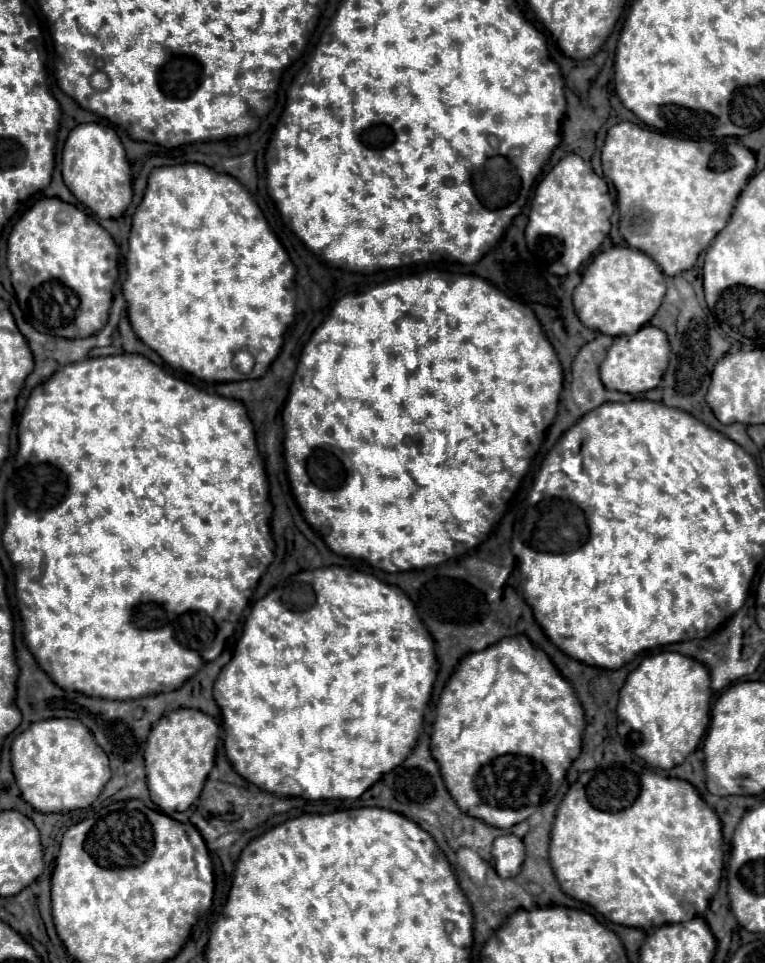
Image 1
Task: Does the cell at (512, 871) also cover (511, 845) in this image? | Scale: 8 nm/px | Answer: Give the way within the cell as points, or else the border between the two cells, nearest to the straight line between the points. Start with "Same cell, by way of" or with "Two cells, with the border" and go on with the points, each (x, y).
Same cell, by way of (516, 858)

